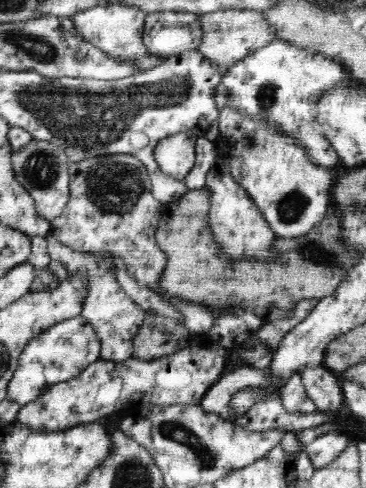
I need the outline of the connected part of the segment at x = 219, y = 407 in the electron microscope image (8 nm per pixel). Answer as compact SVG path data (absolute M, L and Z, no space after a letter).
M238 366L225 372L203 396L200 406L205 412L228 418L232 395L254 386L270 386L270 369Z

